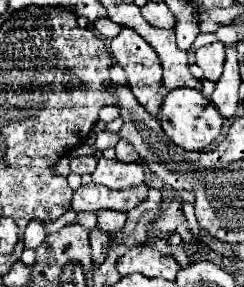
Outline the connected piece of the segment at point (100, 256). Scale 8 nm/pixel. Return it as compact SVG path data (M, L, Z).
M94 227L94 229L90 231L90 247L92 247L92 261L94 261L94 267L98 267L100 263L104 263L108 241L110 241L110 235L104 233L104 231L100 231L98 227Z

